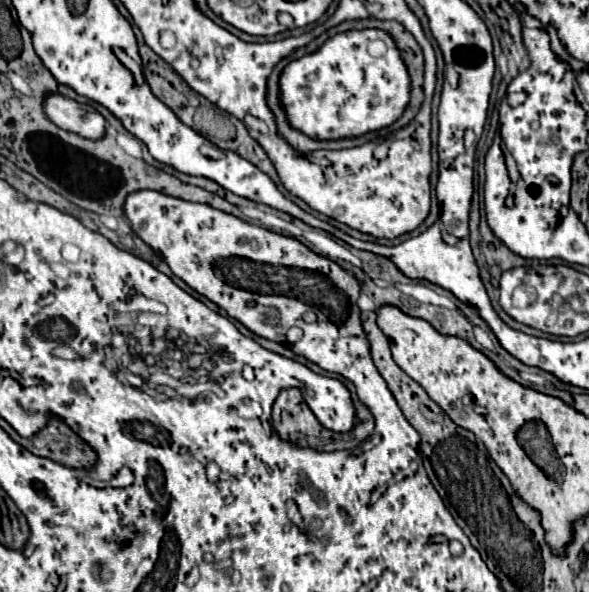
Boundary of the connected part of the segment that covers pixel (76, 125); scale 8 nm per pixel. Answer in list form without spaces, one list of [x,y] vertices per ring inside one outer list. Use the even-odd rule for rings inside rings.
[[[52,93],[44,99],[44,113],[46,117],[56,123],[58,127],[78,133],[88,139],[100,139],[104,135],[106,121],[104,117],[90,105],[76,103],[64,95]]]

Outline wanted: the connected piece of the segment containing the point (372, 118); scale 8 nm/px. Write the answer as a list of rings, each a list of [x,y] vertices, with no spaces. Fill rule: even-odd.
[[[352,29],[344,33],[336,33],[328,37],[318,51],[308,53],[300,59],[290,61],[280,73],[280,105],[288,117],[292,129],[302,131],[310,139],[350,139],[362,137],[372,131],[380,131],[390,127],[394,121],[402,117],[410,101],[410,73],[404,65],[396,43],[382,29]],[[380,39],[386,45],[386,53],[382,59],[376,59],[368,53],[368,45]]]

